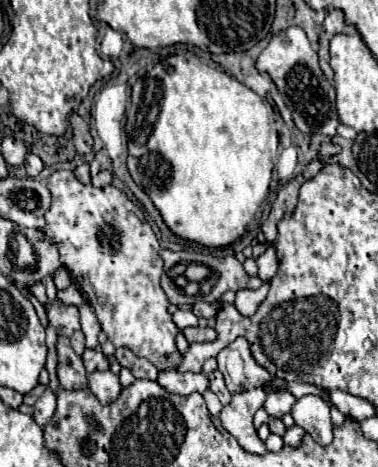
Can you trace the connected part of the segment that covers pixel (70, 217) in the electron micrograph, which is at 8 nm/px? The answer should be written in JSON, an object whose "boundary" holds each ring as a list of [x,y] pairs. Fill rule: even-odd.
{"boundary":[[[53,171],[53,175],[47,181],[47,187],[51,191],[51,205],[43,215],[45,227],[41,229],[41,233],[47,239],[51,239],[53,245],[57,245],[61,265],[71,271],[75,283],[85,291],[85,299],[97,311],[97,317],[109,341],[115,347],[131,349],[137,357],[149,359],[159,371],[167,371],[173,365],[177,365],[181,359],[181,353],[175,347],[175,335],[179,333],[179,329],[175,327],[171,315],[167,313],[169,301],[159,285],[159,277],[163,273],[163,259],[159,257],[159,241],[151,225],[147,223],[143,211],[129,199],[125,199],[123,193],[117,195],[117,191],[111,191],[115,187],[95,189],[93,185],[79,183],[73,171]],[[101,227],[113,227],[113,231],[117,231],[119,239],[113,251],[109,251],[109,247],[105,247],[101,239],[97,239],[97,231],[101,231]]]}

